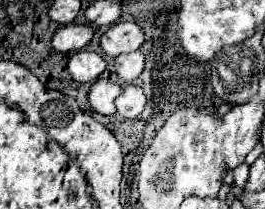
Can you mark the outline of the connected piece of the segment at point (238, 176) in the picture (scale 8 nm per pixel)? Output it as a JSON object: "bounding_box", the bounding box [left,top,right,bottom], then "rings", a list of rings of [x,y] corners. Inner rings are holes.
{"bounding_box":[233,163,249,190],"rings":[[[242,163],[233,170],[233,185],[240,190],[245,187],[249,176],[249,165]]]}

